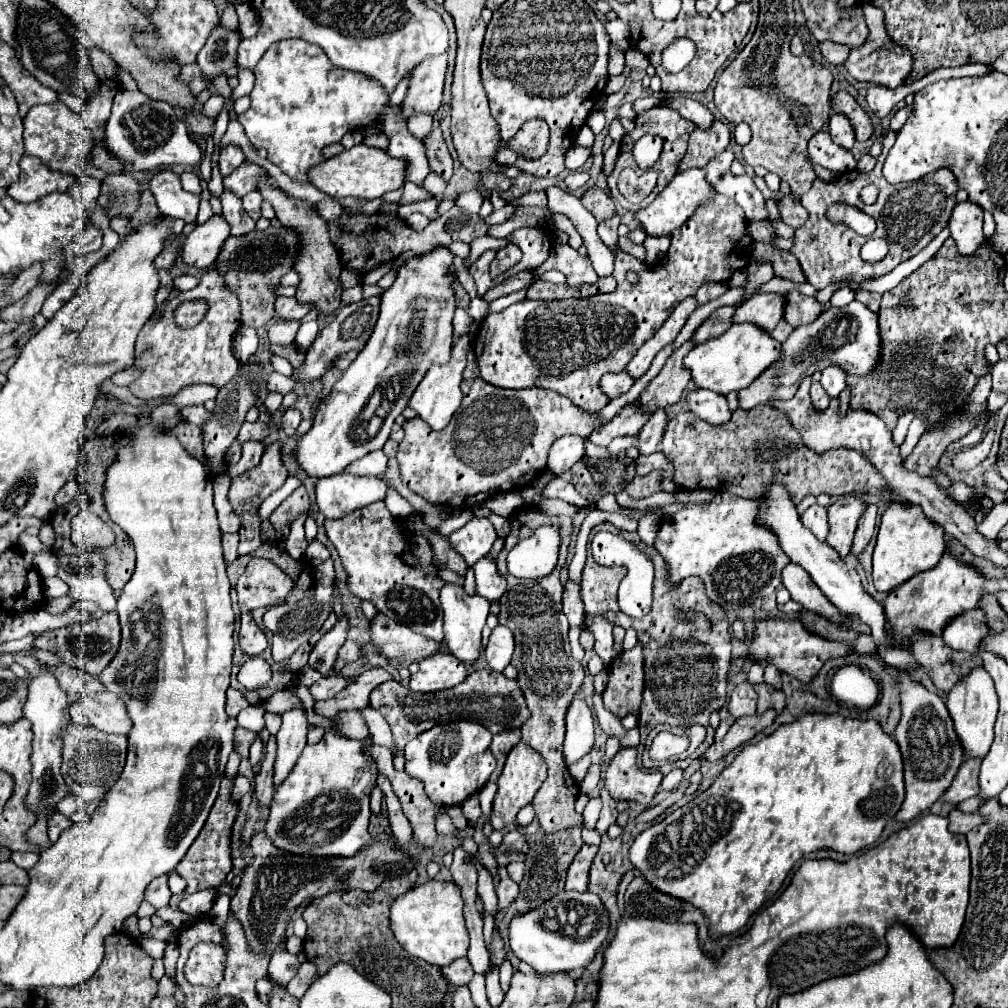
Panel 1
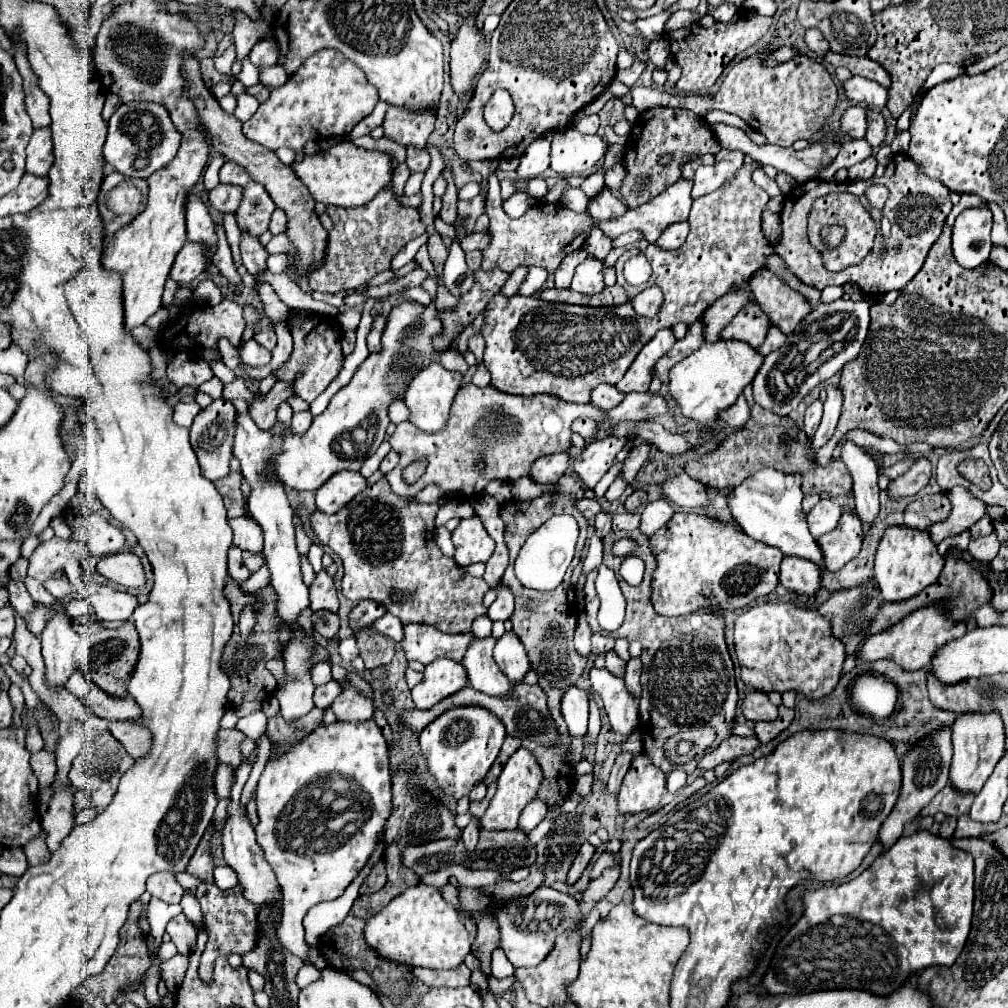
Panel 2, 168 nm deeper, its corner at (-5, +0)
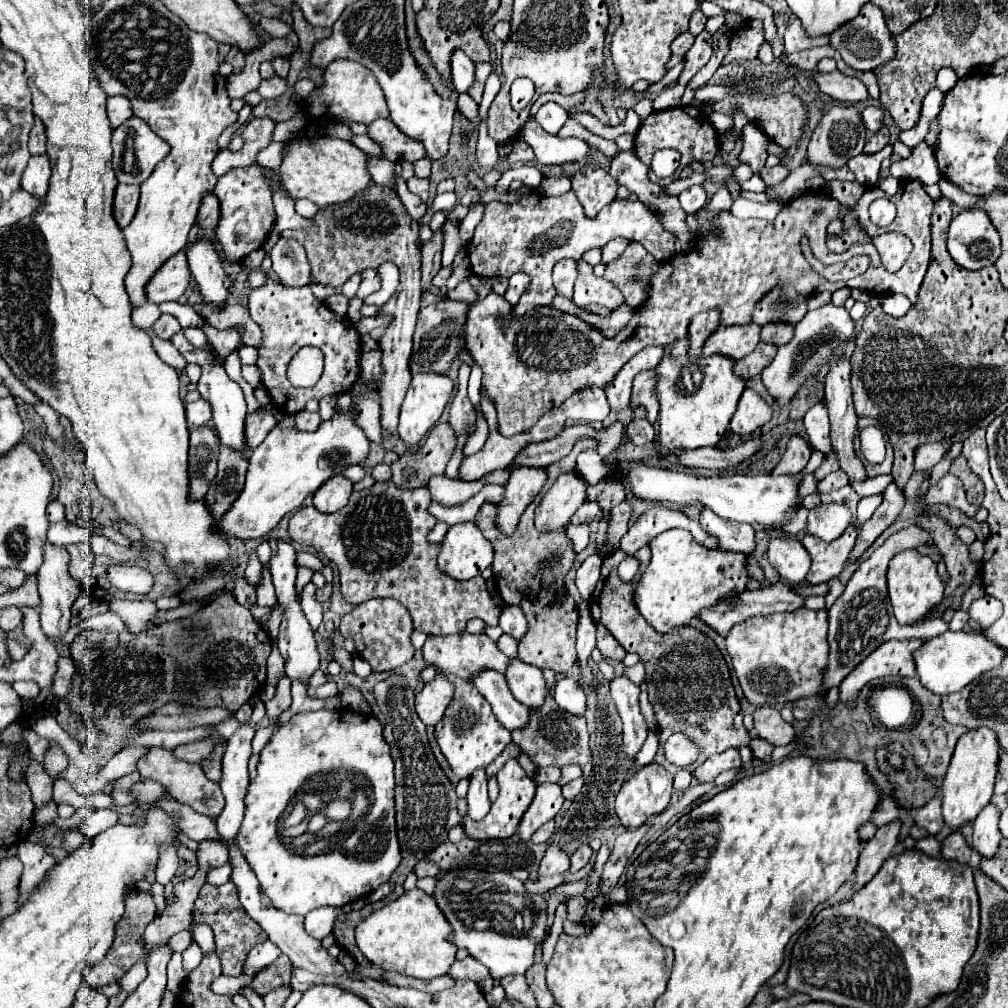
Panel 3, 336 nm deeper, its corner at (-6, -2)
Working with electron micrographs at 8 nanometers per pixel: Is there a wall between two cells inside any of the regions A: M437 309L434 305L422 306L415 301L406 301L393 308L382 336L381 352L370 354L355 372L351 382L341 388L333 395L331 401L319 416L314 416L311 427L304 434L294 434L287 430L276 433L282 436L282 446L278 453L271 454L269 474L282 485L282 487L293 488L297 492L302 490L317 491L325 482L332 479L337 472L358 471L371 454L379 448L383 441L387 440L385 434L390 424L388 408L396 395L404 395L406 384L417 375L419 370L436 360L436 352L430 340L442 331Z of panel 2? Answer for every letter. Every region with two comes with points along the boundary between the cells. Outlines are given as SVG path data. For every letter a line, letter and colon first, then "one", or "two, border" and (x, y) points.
A: one

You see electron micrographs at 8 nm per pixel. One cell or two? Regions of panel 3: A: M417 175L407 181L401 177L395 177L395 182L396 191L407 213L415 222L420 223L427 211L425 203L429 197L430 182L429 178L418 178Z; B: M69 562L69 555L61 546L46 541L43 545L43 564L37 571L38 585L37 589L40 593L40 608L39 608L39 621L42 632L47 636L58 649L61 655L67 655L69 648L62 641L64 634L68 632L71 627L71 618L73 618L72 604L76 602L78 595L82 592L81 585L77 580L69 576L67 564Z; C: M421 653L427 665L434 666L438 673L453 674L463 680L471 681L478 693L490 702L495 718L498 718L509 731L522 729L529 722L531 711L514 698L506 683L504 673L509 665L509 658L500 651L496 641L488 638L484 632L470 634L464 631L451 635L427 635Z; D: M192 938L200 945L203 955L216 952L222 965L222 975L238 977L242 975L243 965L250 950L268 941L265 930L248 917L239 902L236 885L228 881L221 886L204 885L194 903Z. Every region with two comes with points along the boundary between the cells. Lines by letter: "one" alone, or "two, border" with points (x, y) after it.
A: two, border (406, 181), (407, 188), (424, 203)
B: one
C: two, border (503, 673), (492, 668), (485, 668), (481, 669), (471, 680)
D: two, border (193, 923), (205, 924), (212, 931), (215, 950)

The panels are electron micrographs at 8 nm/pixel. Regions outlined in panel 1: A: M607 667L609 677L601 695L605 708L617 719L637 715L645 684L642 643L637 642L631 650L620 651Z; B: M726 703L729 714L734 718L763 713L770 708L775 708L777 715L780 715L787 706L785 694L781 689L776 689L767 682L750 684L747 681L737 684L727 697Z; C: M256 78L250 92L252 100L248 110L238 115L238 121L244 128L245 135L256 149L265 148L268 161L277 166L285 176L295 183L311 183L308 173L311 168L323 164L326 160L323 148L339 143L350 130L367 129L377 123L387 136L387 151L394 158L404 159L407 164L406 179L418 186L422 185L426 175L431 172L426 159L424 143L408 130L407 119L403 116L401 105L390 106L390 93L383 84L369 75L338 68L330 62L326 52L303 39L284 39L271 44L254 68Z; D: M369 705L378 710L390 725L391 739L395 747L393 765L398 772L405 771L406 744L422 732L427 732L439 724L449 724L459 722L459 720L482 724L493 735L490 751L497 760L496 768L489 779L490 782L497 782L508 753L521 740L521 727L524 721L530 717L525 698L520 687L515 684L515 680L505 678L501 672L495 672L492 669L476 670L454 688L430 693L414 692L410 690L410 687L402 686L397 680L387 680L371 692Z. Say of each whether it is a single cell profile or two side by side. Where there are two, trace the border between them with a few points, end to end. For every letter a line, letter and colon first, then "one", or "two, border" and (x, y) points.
A: one
B: two, border (751, 684), (756, 695), (757, 712)
C: one
D: two, border (520, 728), (505, 728), (492, 734)

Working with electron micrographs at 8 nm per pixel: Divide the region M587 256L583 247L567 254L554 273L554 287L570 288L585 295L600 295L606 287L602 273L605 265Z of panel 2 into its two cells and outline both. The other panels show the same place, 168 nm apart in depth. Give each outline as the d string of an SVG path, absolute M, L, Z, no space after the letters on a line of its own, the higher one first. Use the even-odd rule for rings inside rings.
M583 247L573 253L567 254L554 273L554 287L560 289L570 288L570 281L575 275L577 266L579 266L581 262L584 262L587 256L588 253Z
M587 257L577 266L575 275L570 281L570 289L585 295L600 295L606 287L602 273L604 267L600 260Z

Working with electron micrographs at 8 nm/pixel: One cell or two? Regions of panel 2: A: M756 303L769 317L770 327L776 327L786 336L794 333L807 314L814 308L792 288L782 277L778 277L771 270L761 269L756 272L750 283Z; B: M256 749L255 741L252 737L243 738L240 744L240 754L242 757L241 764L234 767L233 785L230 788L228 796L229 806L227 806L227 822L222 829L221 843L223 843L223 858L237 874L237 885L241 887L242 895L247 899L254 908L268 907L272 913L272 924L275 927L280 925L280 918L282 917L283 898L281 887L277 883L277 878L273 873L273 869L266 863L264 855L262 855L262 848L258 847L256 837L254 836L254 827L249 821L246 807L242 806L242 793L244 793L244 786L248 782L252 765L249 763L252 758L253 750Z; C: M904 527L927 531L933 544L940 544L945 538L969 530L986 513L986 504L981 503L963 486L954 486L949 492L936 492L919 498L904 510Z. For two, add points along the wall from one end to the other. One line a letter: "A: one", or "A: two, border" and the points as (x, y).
A: one
B: one
C: two, border (946, 492), (951, 505), (950, 511), (943, 519), (935, 521), (925, 530)

